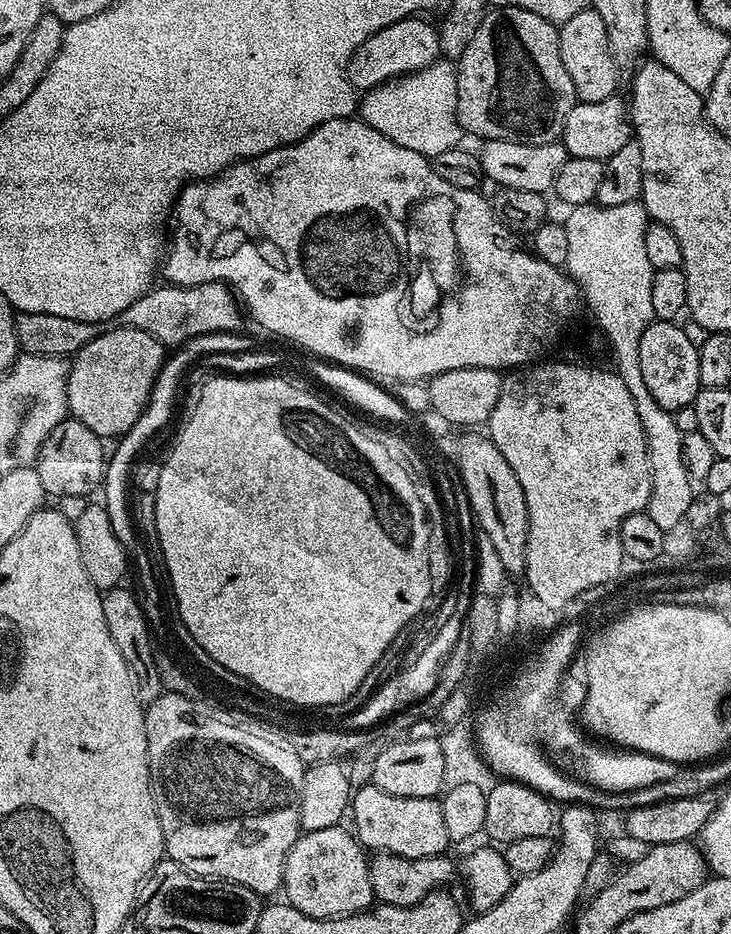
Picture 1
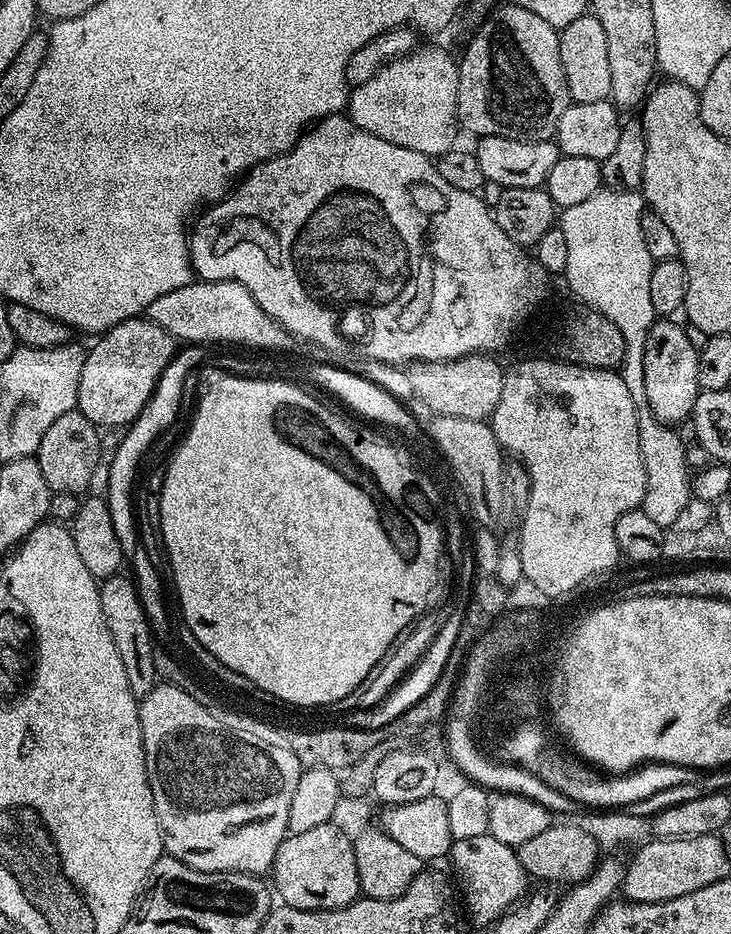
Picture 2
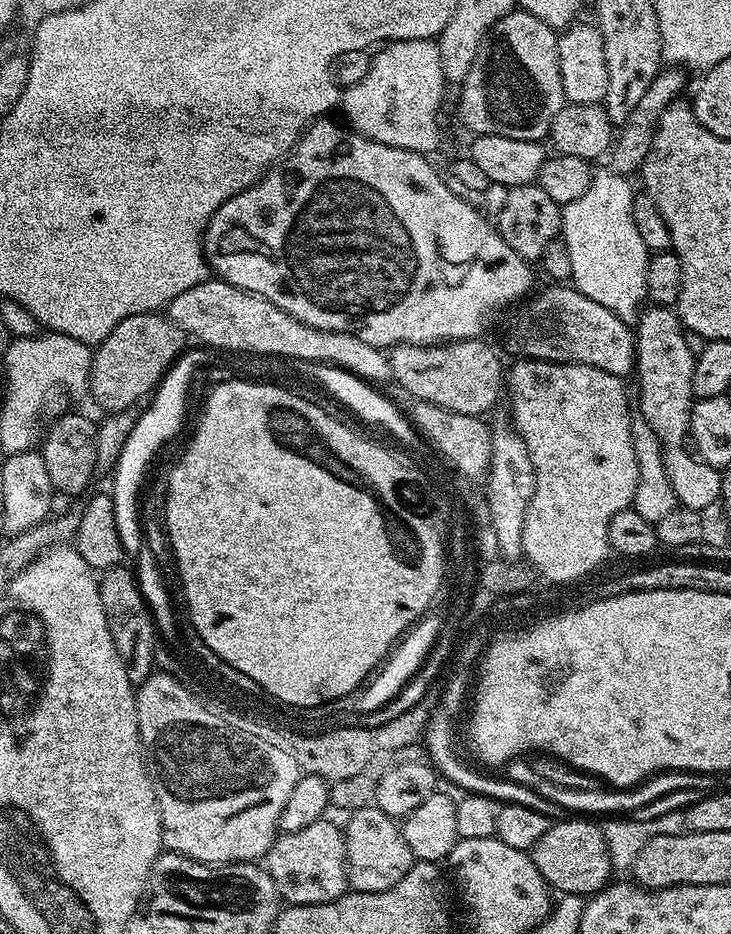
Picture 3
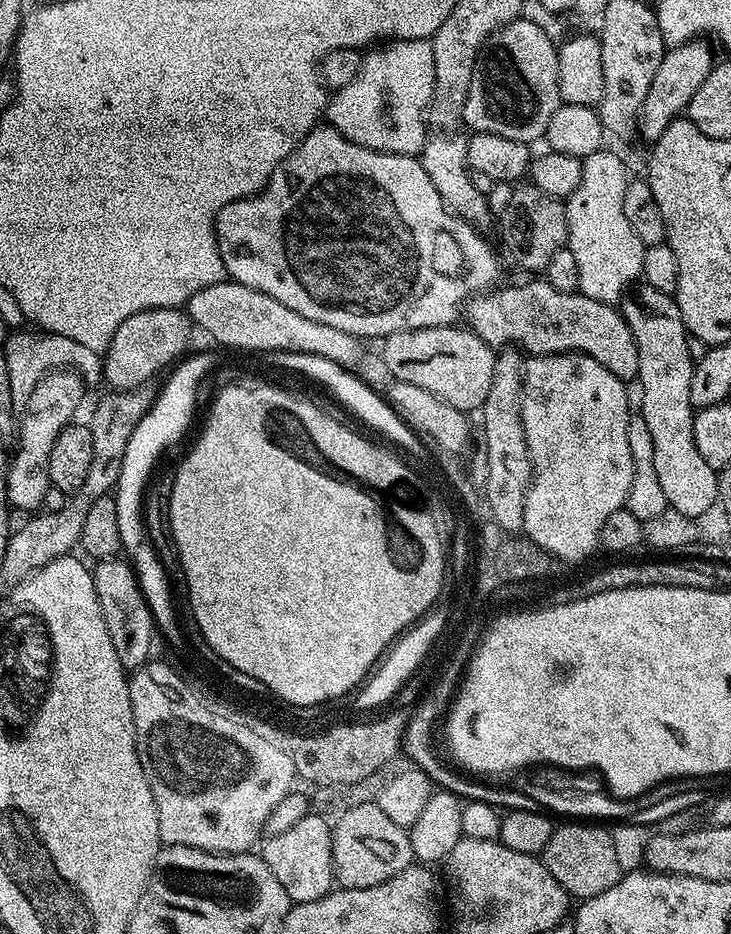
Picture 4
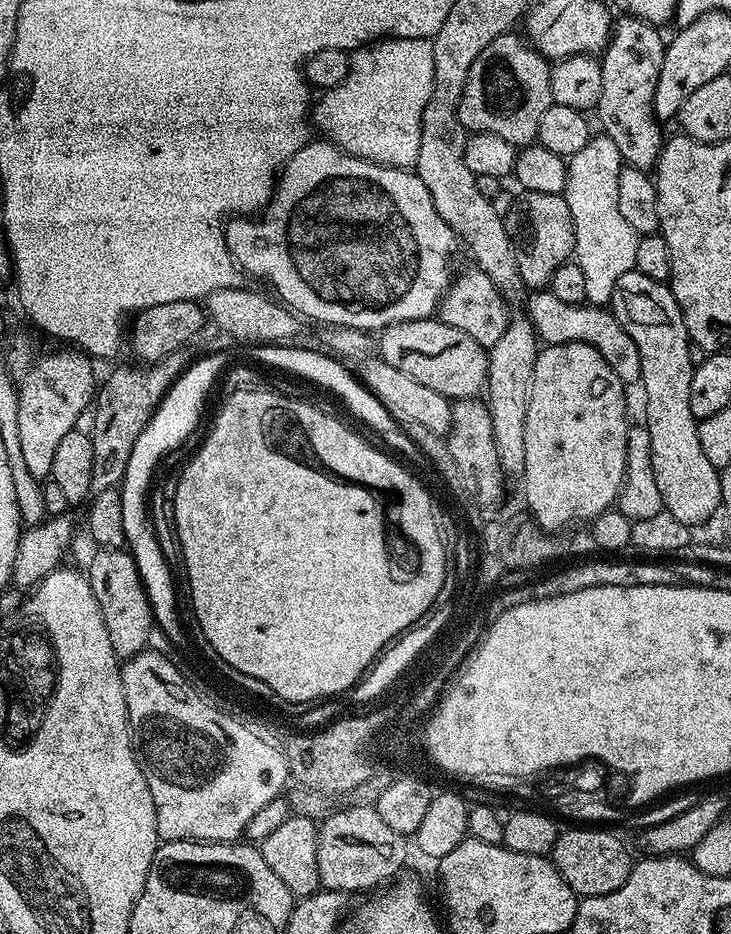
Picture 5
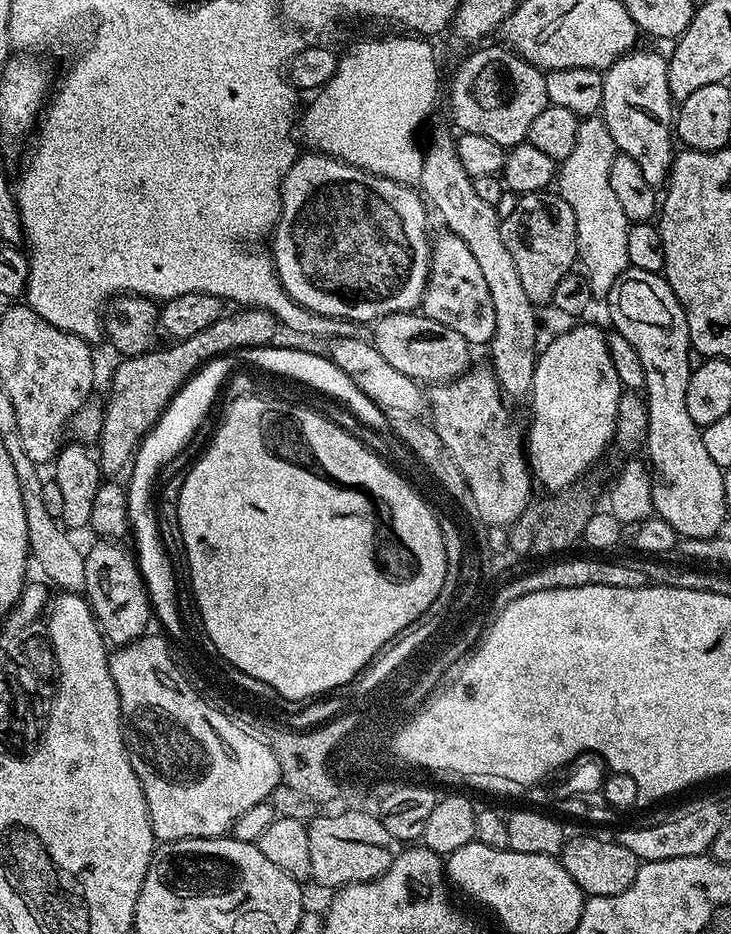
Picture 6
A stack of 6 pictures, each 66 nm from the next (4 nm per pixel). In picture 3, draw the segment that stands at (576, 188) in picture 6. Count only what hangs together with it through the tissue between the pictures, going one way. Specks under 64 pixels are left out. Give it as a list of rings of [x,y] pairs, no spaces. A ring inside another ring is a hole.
[[[606,168],[606,170],[600,172],[597,171],[591,180],[591,184],[585,194],[582,194],[580,198],[576,198],[574,202],[568,203],[563,207],[563,226],[561,228],[562,238],[567,244],[567,249],[570,252],[571,272],[573,285],[588,298],[594,300],[594,302],[601,303],[606,309],[613,310],[614,314],[622,318],[623,321],[633,323],[637,317],[639,317],[642,308],[641,305],[645,303],[648,291],[646,290],[646,266],[648,265],[648,257],[650,255],[648,248],[645,246],[645,242],[639,237],[638,228],[634,223],[633,218],[633,198],[636,195],[635,189],[632,189],[632,184],[629,181],[629,177],[626,177],[623,173],[618,173],[614,170]]]

